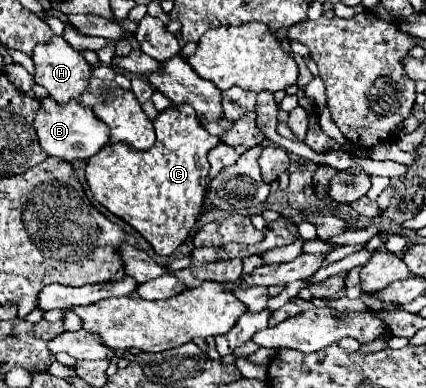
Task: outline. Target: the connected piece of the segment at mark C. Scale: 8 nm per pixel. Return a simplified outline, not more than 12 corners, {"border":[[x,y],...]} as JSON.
{"border":[[192,106],[154,118],[144,152],[86,162],[94,198],[172,254],[196,224],[208,150]]}

